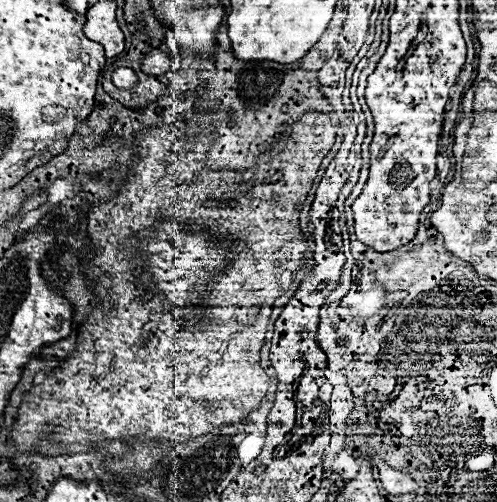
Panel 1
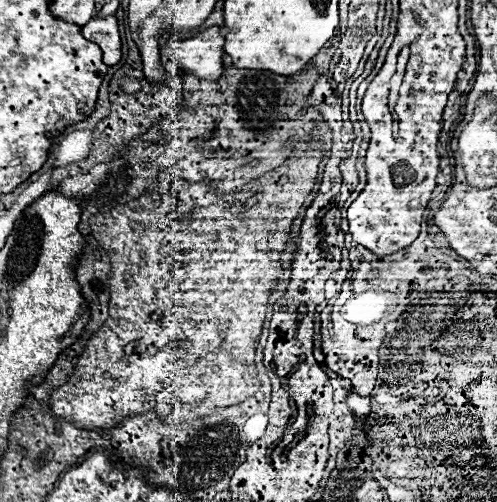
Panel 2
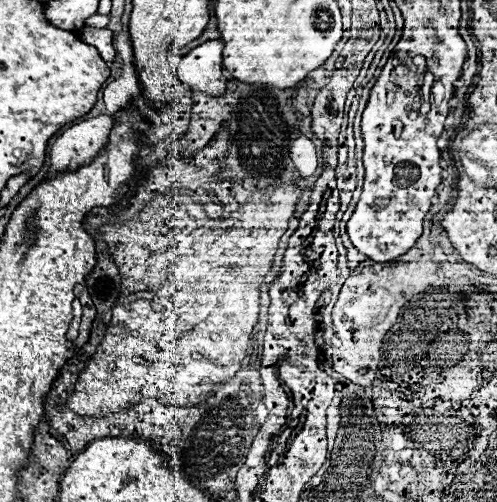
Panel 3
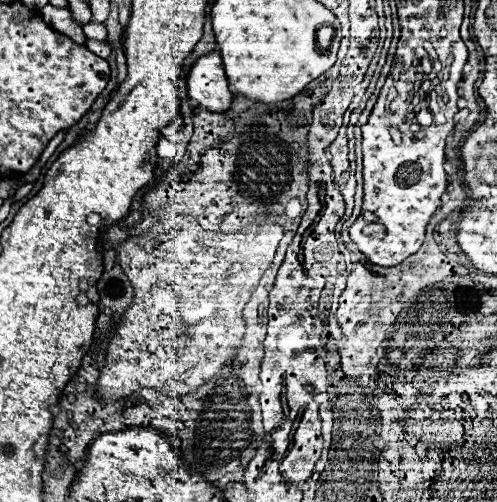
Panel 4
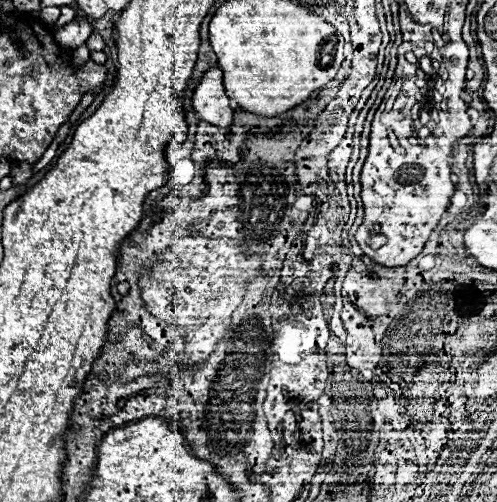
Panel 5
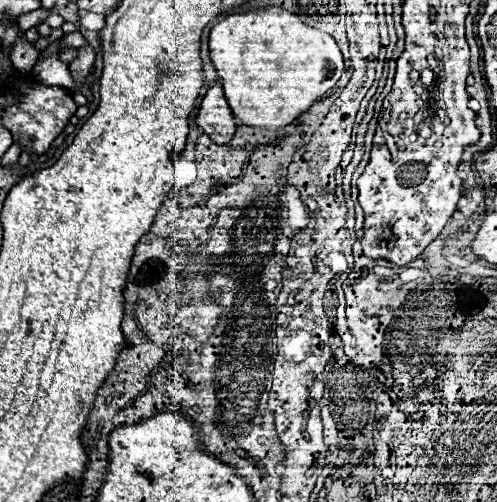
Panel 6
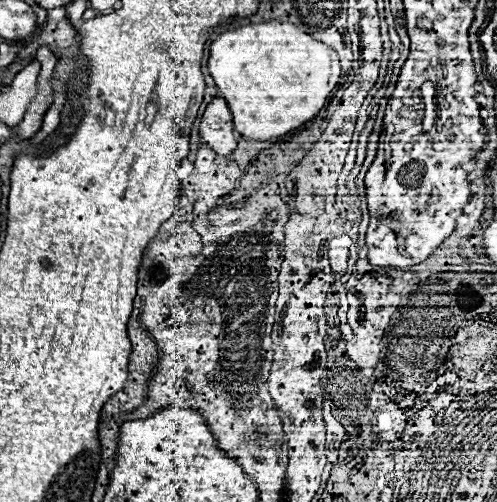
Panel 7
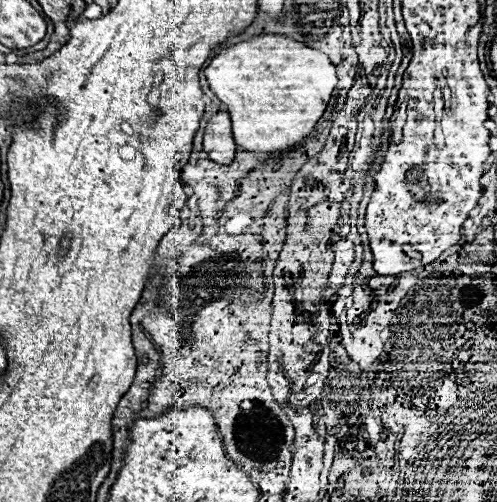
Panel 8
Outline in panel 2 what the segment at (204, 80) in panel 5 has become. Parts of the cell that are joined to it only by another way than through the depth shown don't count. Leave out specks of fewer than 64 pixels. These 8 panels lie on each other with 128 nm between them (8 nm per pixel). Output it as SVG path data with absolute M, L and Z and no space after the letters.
M210 26L186 40L176 40L172 44L172 54L178 58L176 64L196 74L198 78L218 80L222 74L222 48L224 38L218 26Z

